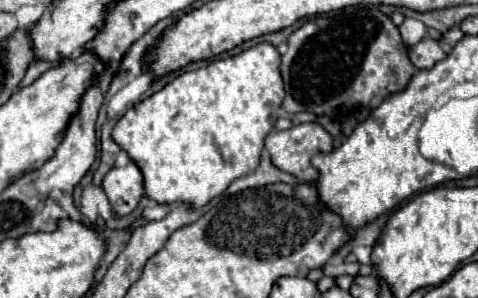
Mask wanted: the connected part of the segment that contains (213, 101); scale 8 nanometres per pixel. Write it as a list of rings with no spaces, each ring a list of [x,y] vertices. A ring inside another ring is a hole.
[[[257,44],[237,56],[215,60],[199,70],[183,72],[153,96],[131,106],[113,128],[113,140],[127,152],[145,178],[147,198],[159,204],[187,204],[191,210],[205,206],[227,186],[259,166],[265,136],[275,128],[277,110],[285,98],[279,74],[281,56],[271,44]]]

